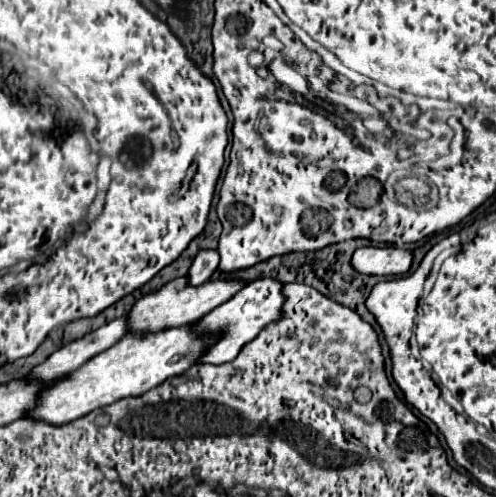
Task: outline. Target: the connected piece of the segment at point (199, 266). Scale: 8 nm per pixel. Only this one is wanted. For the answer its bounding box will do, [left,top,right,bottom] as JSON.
[188,251,218,287]

